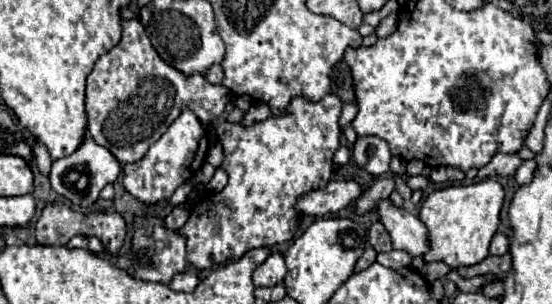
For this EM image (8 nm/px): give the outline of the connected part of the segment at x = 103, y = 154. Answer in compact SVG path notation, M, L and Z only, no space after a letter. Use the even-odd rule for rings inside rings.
M86 136L86 140L82 142L82 148L78 148L78 152L74 152L74 156L66 156L62 160L52 162L52 170L50 170L48 178L50 178L54 192L58 192L60 196L70 200L76 208L90 208L98 200L100 190L118 178L120 170L122 170L122 166L118 164L118 160L114 160L114 156L110 156L110 152L106 152L106 148L94 144L94 140L90 140L90 136ZM80 176L88 178L88 186L84 192L76 190L76 182L80 180Z

